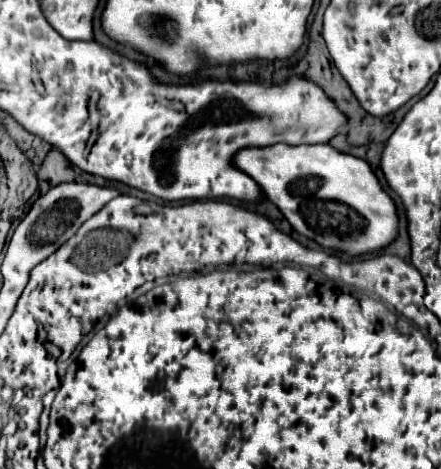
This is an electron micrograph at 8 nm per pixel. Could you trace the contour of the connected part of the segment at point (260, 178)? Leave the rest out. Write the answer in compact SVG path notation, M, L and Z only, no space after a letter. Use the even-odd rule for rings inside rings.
M329 143L321 145L271 145L271 147L245 147L233 157L233 165L253 177L269 201L273 201L295 231L317 241L325 249L339 249L351 255L363 255L385 247L397 235L397 211L391 197L381 189L377 177L363 159L339 153Z

